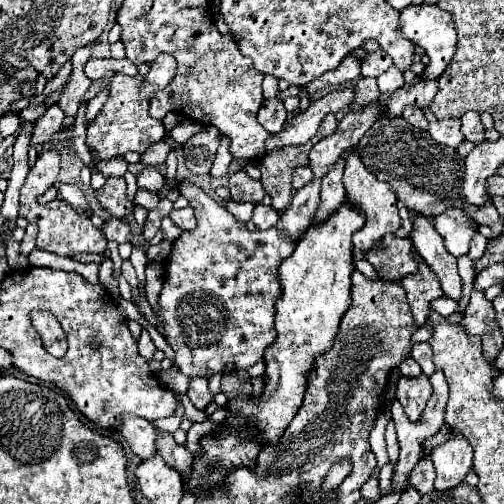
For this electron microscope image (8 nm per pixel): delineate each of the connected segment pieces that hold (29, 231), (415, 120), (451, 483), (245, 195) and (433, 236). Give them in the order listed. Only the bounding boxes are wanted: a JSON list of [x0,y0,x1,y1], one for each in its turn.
[[22,223,38,255],[402,107,428,129],[430,433,472,491],[230,171,266,203],[410,215,462,303]]

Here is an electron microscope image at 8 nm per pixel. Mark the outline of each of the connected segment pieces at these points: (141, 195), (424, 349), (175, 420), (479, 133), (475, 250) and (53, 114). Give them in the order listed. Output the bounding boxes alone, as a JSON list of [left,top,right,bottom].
[[134,189,160,211],[410,343,436,375],[152,415,181,433],[462,111,486,145],[468,233,488,263],[32,105,64,145]]

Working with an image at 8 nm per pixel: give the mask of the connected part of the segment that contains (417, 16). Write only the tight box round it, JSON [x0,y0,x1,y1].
[400,5,456,79]

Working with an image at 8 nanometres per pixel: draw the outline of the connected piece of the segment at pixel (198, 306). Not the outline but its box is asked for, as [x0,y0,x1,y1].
[158,181,296,379]

